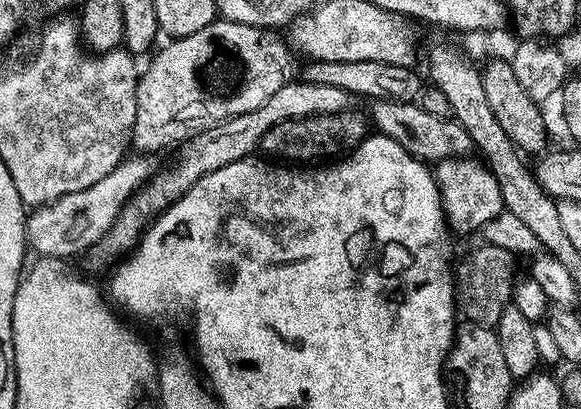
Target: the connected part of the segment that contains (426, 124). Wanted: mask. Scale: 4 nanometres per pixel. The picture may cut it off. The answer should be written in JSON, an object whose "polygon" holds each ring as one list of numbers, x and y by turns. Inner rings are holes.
{"polygon":[[376,99,370,106,369,120,380,133,393,138,406,152,424,162,438,162,463,158,472,151,473,143,465,129,454,118,437,118,418,103,394,103],[469,151,470,152,467,152]]}

